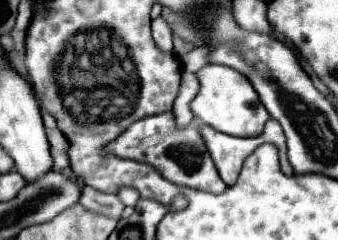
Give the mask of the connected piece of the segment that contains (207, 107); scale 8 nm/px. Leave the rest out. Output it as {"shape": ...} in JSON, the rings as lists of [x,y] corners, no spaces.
{"shape":[[[210,63],[204,69],[200,69],[196,75],[200,81],[200,91],[198,91],[196,99],[190,103],[194,117],[198,117],[202,123],[206,123],[226,135],[234,135],[234,137],[256,137],[262,133],[270,115],[264,109],[264,105],[260,103],[260,99],[256,97],[252,83],[242,73],[236,73],[236,69],[230,69],[226,65]]]}

